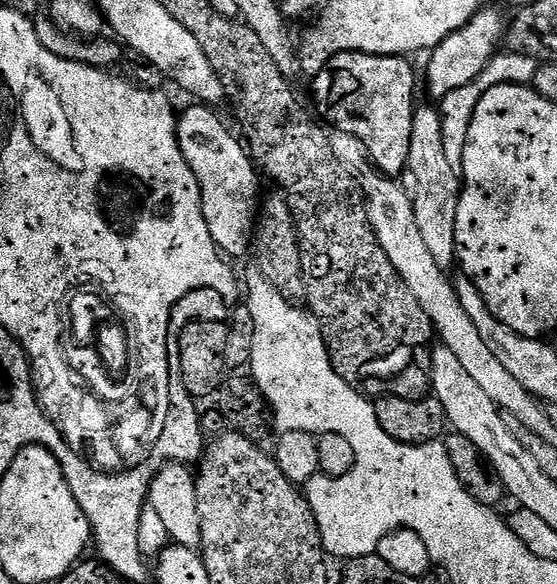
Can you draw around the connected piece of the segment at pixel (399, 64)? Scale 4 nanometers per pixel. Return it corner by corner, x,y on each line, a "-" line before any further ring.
343,51
340,55
333,56
332,59
326,63
322,71
317,75
312,76
311,83
313,83
313,99
317,102
316,114
320,116
322,120
330,128
334,127
334,132
351,135
358,143
362,144
364,150
367,152
368,158
373,159
373,163
382,171
385,175
405,175
409,166
409,154
411,153
411,125
413,124
413,112
415,110
415,102
413,103
413,94
417,91
417,75
413,72
413,67
409,64
408,58
399,55
368,55
362,51

